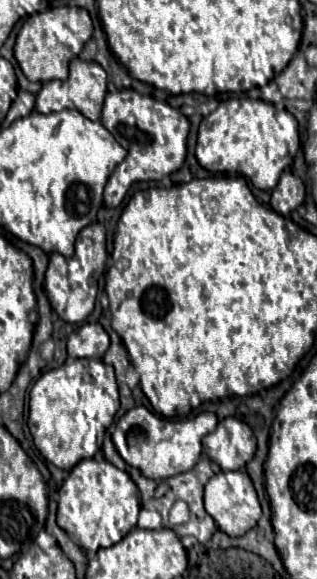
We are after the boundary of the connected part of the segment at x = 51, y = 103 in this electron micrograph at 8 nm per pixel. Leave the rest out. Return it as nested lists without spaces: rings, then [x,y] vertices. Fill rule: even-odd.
[[[74,57],[70,61],[70,75],[66,81],[50,81],[50,83],[42,85],[40,93],[36,95],[36,109],[40,113],[52,113],[52,111],[62,111],[62,109],[74,107],[82,115],[86,115],[90,121],[98,121],[102,103],[106,97],[106,83],[108,83],[108,75],[98,63],[82,61],[82,59]]]

